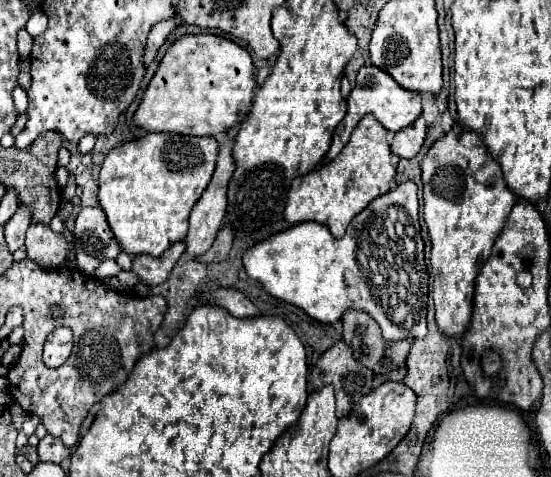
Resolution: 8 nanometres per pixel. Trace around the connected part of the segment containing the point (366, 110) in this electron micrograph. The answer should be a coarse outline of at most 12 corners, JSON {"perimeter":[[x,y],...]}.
{"perimeter":[[366,64],[334,130],[332,160],[366,114],[390,132],[422,114],[422,96]]}

